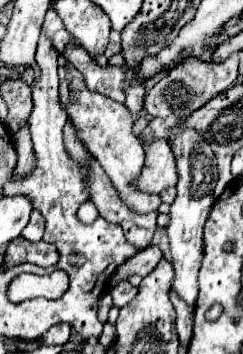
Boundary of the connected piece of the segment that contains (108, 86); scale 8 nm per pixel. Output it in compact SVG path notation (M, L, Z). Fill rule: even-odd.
M69 47L63 55L67 55L71 59L71 65L75 65L75 69L79 69L85 75L87 87L91 91L107 95L117 103L125 103L123 85L127 81L127 75L121 67L97 65L83 47Z

